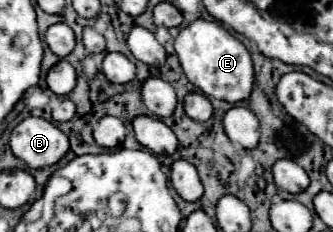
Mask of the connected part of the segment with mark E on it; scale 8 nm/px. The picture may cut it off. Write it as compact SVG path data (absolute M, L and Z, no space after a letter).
M197 19L179 31L175 39L175 53L187 79L205 95L237 103L249 97L253 89L253 63L251 55L241 41L225 31L217 21Z

